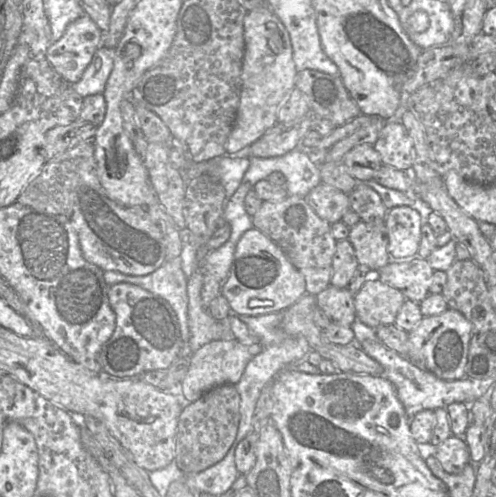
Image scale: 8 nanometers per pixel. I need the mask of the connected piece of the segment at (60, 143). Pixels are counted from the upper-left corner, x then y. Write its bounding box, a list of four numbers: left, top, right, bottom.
[40,120,97,162]

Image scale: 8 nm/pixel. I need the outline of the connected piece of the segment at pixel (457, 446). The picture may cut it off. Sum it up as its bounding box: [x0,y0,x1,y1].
[434,435,470,474]

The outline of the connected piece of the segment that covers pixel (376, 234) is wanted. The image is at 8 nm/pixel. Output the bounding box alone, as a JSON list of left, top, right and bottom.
[347,220,390,272]

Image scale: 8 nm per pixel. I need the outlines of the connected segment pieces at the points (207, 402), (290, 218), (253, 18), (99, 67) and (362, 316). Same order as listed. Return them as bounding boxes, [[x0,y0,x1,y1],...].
[[174,384,239,475],[252,195,336,296],[226,8,298,155],[72,46,114,98],[354,273,405,328]]

